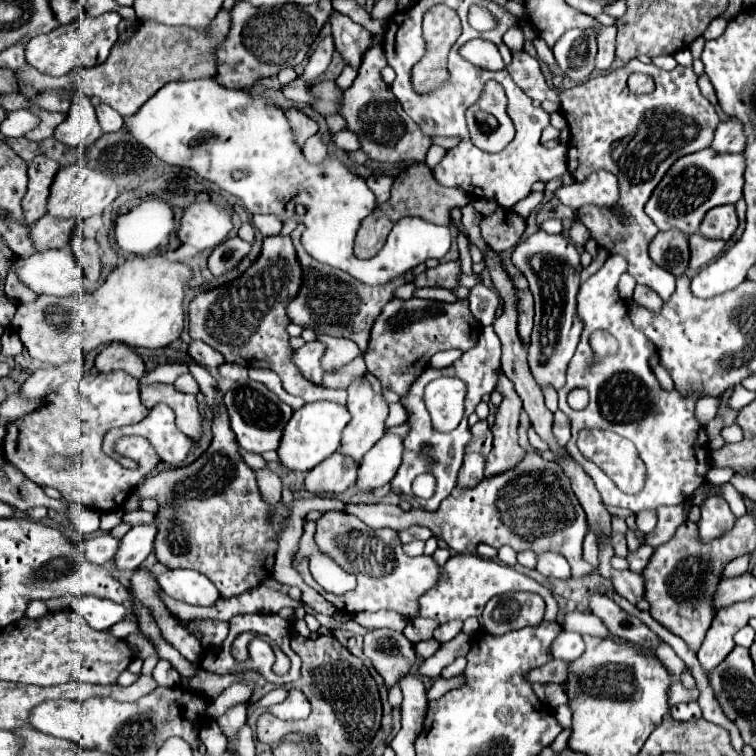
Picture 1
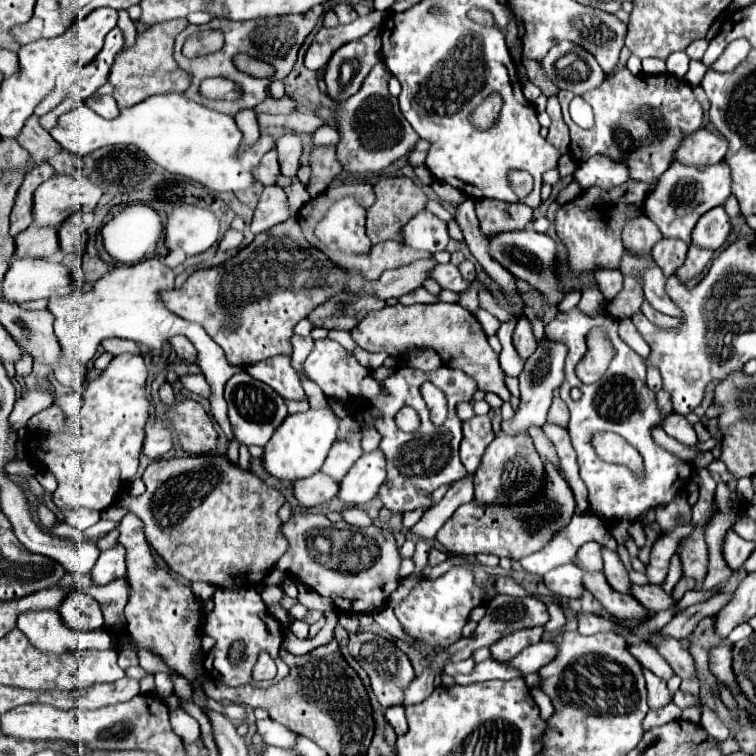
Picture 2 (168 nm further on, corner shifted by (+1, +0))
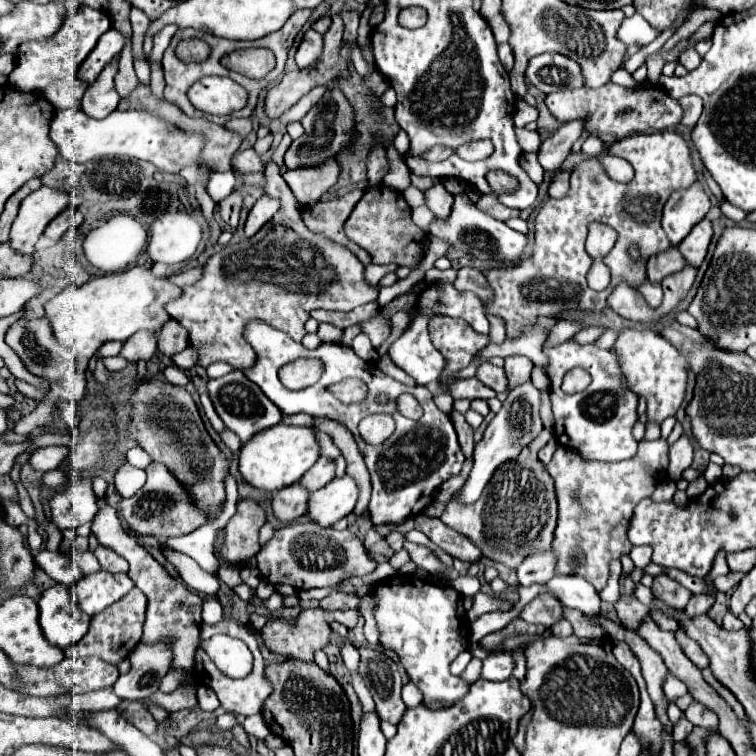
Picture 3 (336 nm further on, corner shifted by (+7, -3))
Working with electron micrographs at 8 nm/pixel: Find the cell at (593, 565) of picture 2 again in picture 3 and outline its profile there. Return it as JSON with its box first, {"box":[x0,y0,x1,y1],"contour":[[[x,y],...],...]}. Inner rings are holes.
{"box":[548,437,668,591],"contour":[[[664,437],[656,441],[640,441],[640,455],[636,459],[626,459],[620,463],[584,463],[576,451],[568,447],[558,447],[552,463],[548,465],[548,473],[556,483],[558,495],[558,521],[554,533],[554,549],[558,551],[558,573],[562,575],[582,575],[588,583],[594,585],[596,591],[602,591],[608,581],[608,563],[610,559],[620,559],[624,553],[632,549],[628,543],[627,531],[634,507],[640,499],[650,497],[648,491],[648,469],[666,471],[668,467],[668,443]]]}

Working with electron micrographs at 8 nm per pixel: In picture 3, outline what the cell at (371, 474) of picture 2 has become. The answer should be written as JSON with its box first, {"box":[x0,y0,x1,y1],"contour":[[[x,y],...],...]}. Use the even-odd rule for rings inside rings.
{"box":[308,475,360,527],"contour":[[[350,475],[336,477],[328,485],[312,493],[312,499],[308,503],[310,519],[320,523],[322,527],[330,527],[338,519],[354,511],[358,495],[360,487]]]}

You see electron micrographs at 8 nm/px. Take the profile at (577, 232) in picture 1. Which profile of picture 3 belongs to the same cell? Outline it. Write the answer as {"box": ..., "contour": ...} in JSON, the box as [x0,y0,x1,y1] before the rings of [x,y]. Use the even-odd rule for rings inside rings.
{"box":[484,131,696,337],"contour":[[[656,131],[656,133],[630,135],[622,141],[616,141],[608,151],[616,157],[624,157],[634,167],[634,179],[630,183],[616,183],[616,181],[608,179],[608,175],[604,175],[604,171],[600,171],[600,167],[596,167],[596,163],[582,161],[572,171],[570,191],[566,193],[566,197],[562,197],[558,201],[546,201],[542,205],[542,209],[536,217],[536,245],[534,245],[534,255],[530,257],[530,261],[522,261],[520,265],[510,267],[510,269],[484,271],[484,275],[488,277],[490,287],[494,289],[494,299],[488,303],[490,313],[494,313],[494,315],[498,315],[506,321],[506,333],[510,337],[520,335],[522,327],[526,323],[534,323],[538,315],[558,317],[566,309],[594,309],[594,311],[606,309],[608,307],[606,299],[618,283],[622,283],[626,279],[634,287],[640,285],[646,279],[646,261],[648,261],[648,257],[670,247],[670,241],[668,241],[668,237],[664,235],[664,231],[660,227],[660,215],[662,215],[662,207],[664,207],[664,203],[666,203],[666,199],[670,197],[672,191],[690,187],[696,181],[696,169],[694,169],[694,163],[692,163],[688,143],[682,139],[682,135],[678,135],[674,131]],[[594,221],[606,223],[606,225],[610,225],[618,231],[616,245],[604,257],[604,265],[612,273],[612,281],[604,291],[592,291],[586,283],[586,273],[592,267],[592,257],[588,257],[588,253],[584,249],[584,241],[586,241],[586,235],[588,235],[588,225],[594,223]],[[630,243],[638,243],[638,247],[642,251],[644,261],[638,263],[638,265],[634,265],[628,257],[628,245]]]}

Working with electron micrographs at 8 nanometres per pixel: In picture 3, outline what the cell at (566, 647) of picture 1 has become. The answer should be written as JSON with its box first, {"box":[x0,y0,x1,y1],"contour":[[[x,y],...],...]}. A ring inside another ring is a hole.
{"box":[484,651,516,681],"contour":[[[498,651],[484,659],[484,679],[488,681],[506,681],[512,677],[516,659],[512,651]]]}

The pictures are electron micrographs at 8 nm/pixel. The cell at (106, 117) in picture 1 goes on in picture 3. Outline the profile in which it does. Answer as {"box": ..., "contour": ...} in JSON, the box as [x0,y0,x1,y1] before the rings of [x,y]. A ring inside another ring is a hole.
{"box":[82,55,120,119],"contour":[[[118,55],[112,57],[112,61],[100,73],[98,81],[86,89],[82,99],[82,111],[88,117],[102,119],[118,107],[120,95],[114,89],[114,75],[118,73],[118,61],[120,61]]]}

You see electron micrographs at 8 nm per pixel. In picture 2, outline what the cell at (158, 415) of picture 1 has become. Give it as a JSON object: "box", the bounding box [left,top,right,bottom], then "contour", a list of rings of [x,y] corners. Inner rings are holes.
{"box":[144,420,172,458],"contour":[[[152,420],[146,424],[146,438],[144,438],[144,454],[154,458],[162,458],[172,448],[172,438],[168,428],[162,422]]]}

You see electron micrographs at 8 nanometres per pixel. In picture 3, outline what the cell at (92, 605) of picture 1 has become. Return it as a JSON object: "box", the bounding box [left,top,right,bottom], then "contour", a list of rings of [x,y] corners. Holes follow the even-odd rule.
{"box":[38,585,90,647],"contour":[[[54,585],[46,589],[38,601],[40,627],[50,643],[56,647],[70,647],[78,643],[90,625],[90,617],[74,603],[66,585]]]}

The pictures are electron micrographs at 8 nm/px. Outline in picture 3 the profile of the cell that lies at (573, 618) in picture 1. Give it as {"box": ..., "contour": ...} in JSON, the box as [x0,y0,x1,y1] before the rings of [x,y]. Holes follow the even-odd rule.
{"box":[662,673,688,701],"contour":[[[666,673],[666,679],[664,679],[664,683],[662,683],[662,689],[664,689],[664,695],[668,697],[668,701],[674,701],[676,697],[680,697],[680,695],[684,695],[684,693],[688,691],[686,683],[680,681],[680,679],[678,679],[676,675],[672,675],[672,673]]]}

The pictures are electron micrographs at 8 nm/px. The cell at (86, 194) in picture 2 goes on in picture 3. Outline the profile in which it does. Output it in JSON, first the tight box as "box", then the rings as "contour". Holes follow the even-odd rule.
{"box":[10,185,82,253],"contour":[[[42,185],[38,191],[32,191],[20,205],[20,211],[18,211],[18,217],[14,219],[14,225],[12,225],[12,231],[10,231],[10,245],[16,249],[16,251],[22,251],[22,253],[34,253],[34,245],[36,241],[40,239],[40,235],[44,233],[46,225],[56,217],[60,215],[68,205],[80,205],[82,199],[76,197],[76,195],[70,195],[70,193],[64,193],[60,189],[52,189],[52,187],[46,187]]]}

